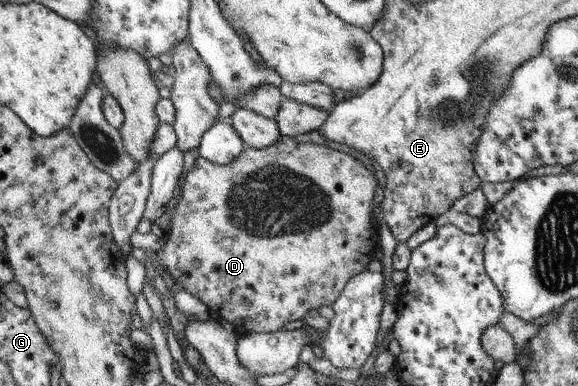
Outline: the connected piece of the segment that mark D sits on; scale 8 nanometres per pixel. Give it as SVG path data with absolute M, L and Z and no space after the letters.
M280 137L275 144L267 148L256 149L245 146L243 153L230 164L215 164L199 156L192 169L185 173L183 185L180 184L179 189L175 187L173 191L173 197L179 196L179 201L176 201L172 209L171 227L164 235L164 249L159 249L156 255L160 265L174 283L180 283L184 291L205 303L214 317L226 320L233 327L242 329L243 325L247 333L262 333L297 326L303 323L302 318L306 313L315 312L318 307L334 304L350 283L351 277L367 269L370 259L374 257L374 247L378 245L378 235L374 233L370 223L373 217L374 195L376 195L376 175L373 171L368 171L368 167L360 163L356 157L338 151L337 148L298 142L293 137Z

